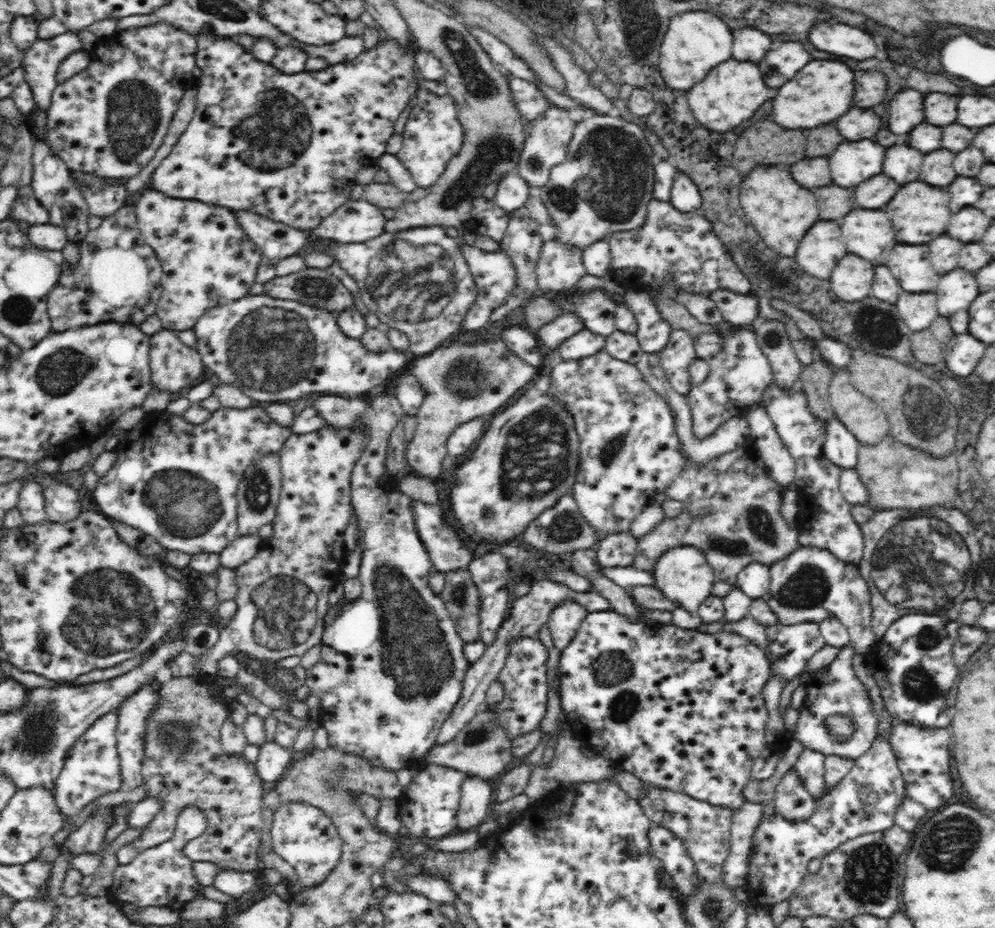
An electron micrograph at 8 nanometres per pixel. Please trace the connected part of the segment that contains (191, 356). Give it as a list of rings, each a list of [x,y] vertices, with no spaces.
[[[163,328],[154,333],[149,349],[151,382],[160,390],[175,395],[182,387],[195,383],[204,370],[200,353],[182,344],[177,332]]]

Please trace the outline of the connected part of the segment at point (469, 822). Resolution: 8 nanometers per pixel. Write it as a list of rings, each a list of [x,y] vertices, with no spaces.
[[[466,778],[461,784],[461,799],[457,817],[457,832],[477,828],[486,820],[492,788],[481,778]]]

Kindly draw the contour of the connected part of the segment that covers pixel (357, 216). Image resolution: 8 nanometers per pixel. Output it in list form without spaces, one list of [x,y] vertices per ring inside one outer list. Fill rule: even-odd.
[[[359,199],[345,202],[340,205],[330,216],[324,217],[321,223],[310,233],[309,238],[317,237],[344,244],[363,243],[367,240],[376,238],[385,233],[386,218],[382,213],[382,209],[367,200]]]

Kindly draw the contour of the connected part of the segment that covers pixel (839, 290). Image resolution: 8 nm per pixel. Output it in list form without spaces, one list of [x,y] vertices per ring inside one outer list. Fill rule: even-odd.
[[[848,253],[836,264],[828,282],[832,284],[832,290],[836,296],[848,302],[858,302],[870,295],[874,280],[874,266],[860,258]]]

